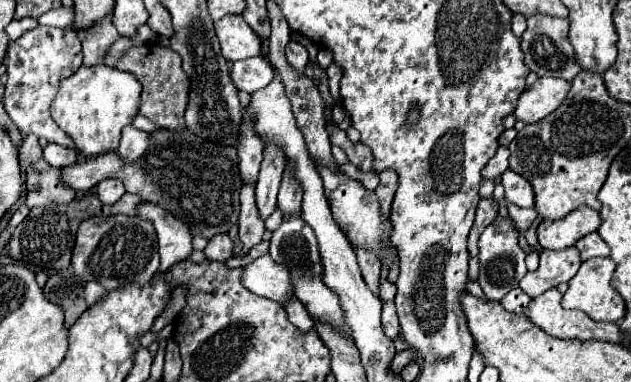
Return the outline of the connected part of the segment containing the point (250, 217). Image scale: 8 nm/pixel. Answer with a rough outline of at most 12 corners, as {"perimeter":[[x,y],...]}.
{"perimeter":[[254,185],[240,191],[238,241],[246,257],[262,241],[264,223],[254,203]]}

